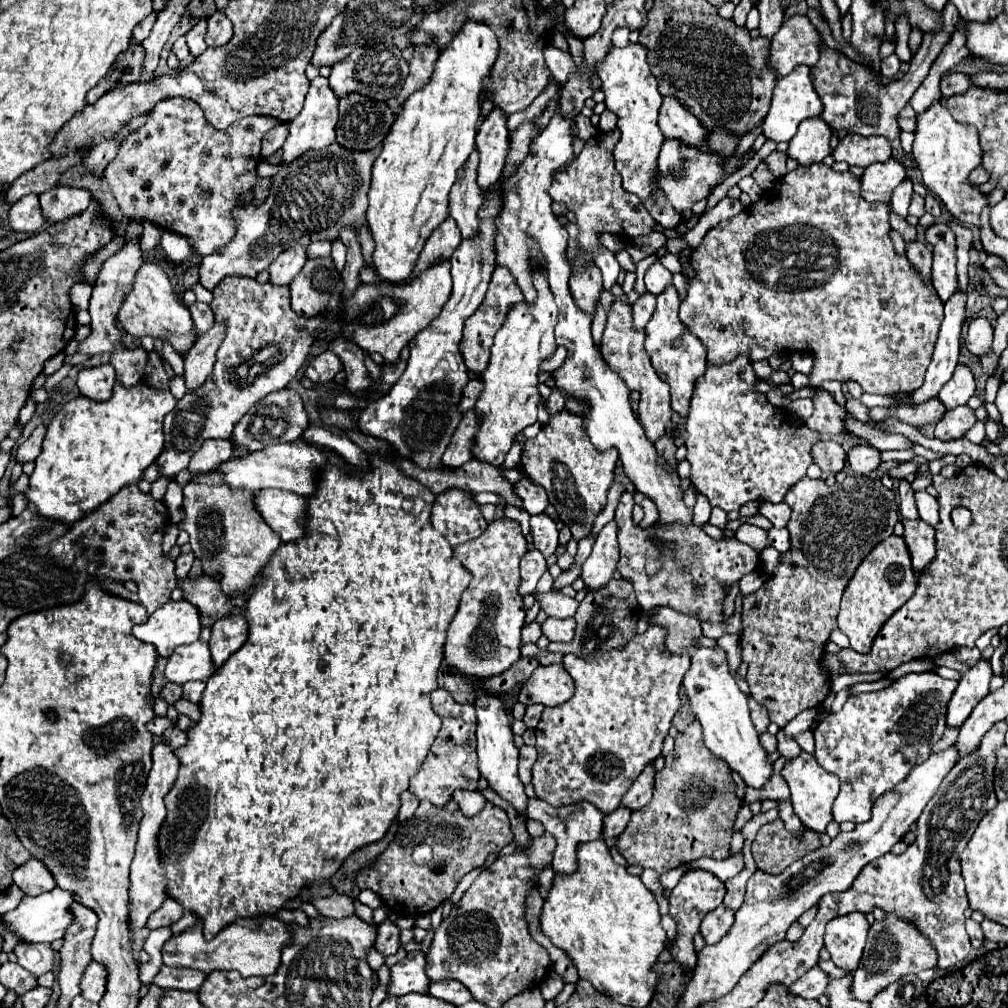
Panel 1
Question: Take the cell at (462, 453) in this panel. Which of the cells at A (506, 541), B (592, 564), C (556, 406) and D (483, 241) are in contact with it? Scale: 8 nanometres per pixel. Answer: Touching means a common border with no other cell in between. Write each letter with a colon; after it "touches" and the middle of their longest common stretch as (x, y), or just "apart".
A: apart
B: apart
C: apart
D: touches (450, 440)

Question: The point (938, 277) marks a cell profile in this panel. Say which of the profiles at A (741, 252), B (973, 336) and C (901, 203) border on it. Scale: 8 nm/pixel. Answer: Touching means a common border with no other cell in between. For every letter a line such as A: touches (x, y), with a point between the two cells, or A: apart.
A: touches (935, 293)
B: apart
C: apart

